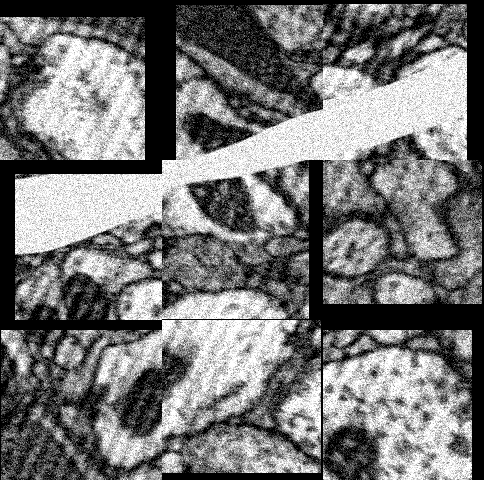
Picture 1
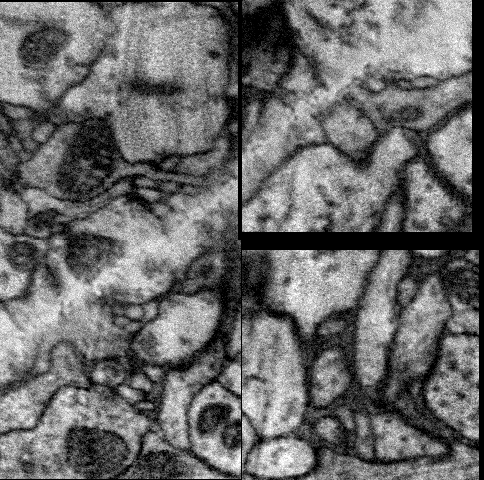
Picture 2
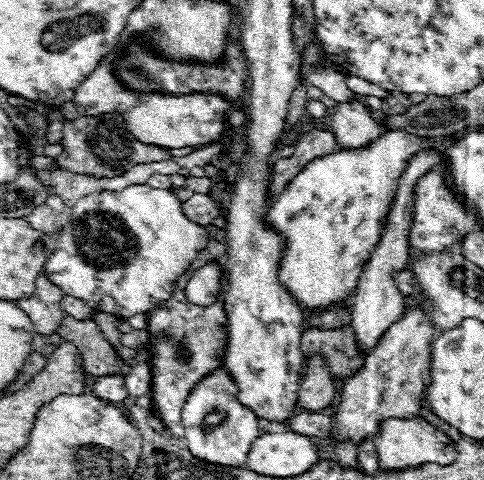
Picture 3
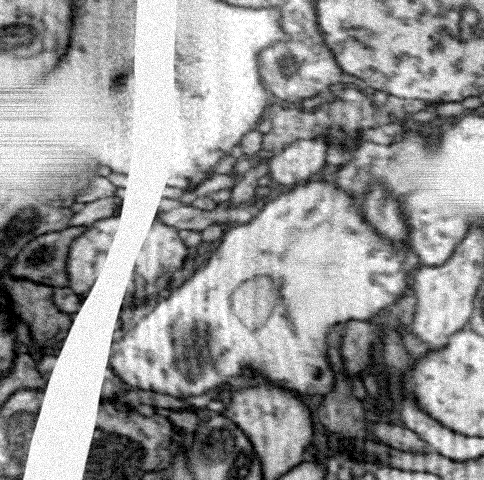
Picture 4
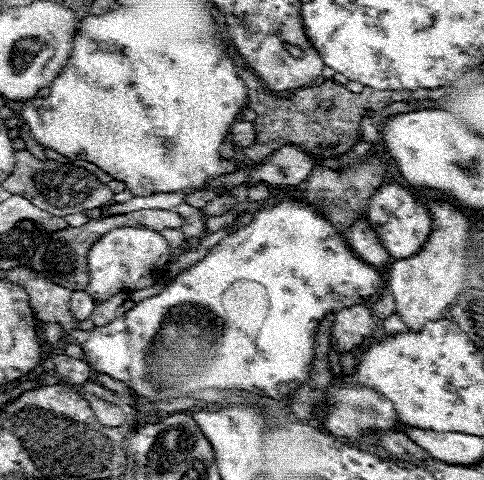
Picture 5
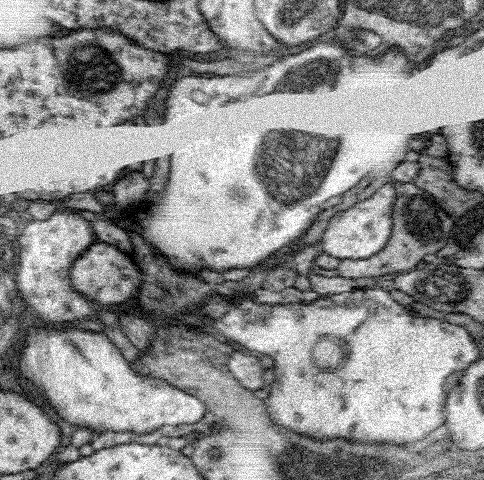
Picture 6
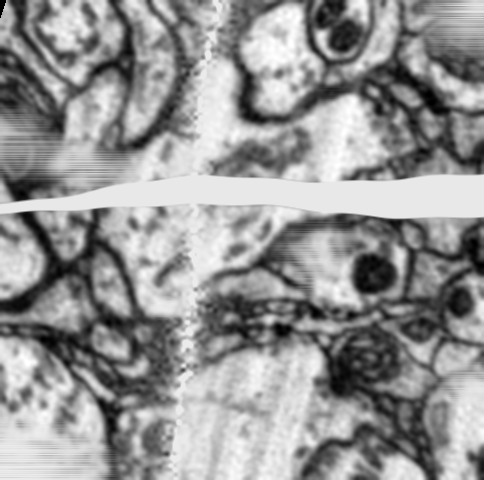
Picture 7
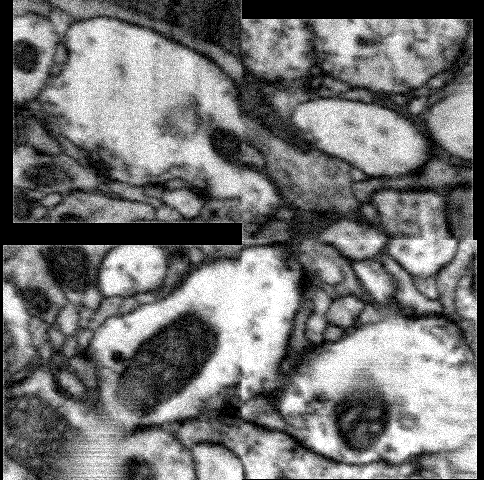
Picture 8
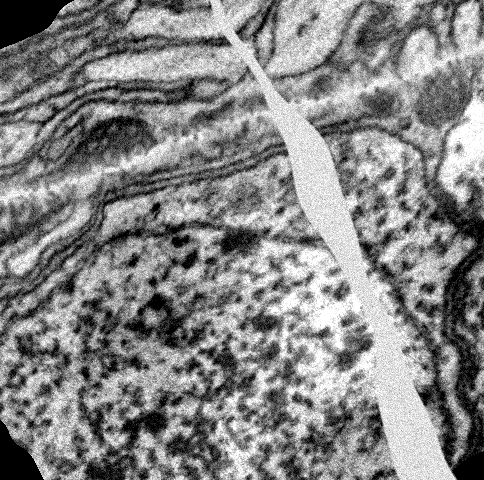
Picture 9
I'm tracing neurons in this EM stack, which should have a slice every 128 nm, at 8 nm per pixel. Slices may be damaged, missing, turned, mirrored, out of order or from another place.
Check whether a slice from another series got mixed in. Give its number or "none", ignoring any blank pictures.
9

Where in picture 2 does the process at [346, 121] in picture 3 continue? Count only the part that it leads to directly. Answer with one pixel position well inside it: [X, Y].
[349, 128]

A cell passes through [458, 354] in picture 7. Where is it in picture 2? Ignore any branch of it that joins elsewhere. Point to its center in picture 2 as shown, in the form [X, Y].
[13, 212]

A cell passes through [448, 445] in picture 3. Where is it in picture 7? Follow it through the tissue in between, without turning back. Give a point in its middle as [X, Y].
[160, 0]

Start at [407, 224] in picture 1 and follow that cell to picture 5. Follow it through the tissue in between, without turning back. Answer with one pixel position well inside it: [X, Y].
[424, 286]

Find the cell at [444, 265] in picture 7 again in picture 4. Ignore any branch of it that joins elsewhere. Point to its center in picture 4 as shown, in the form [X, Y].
[44, 259]

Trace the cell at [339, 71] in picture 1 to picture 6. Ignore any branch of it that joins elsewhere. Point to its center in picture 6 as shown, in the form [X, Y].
[91, 377]

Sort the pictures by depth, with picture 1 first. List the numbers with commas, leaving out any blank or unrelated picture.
1, 8, 6, 5, 4, 7, 2, 3

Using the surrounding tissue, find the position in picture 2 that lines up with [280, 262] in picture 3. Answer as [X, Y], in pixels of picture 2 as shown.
[284, 265]

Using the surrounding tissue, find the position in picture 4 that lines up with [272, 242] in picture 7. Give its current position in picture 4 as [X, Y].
[221, 252]

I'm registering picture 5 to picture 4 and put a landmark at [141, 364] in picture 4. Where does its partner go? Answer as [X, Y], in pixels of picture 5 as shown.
[121, 359]

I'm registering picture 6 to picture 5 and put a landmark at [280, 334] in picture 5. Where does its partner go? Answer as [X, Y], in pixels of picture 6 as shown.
[198, 164]

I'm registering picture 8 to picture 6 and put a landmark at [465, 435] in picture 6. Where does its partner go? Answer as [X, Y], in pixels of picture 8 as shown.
[53, 9]

